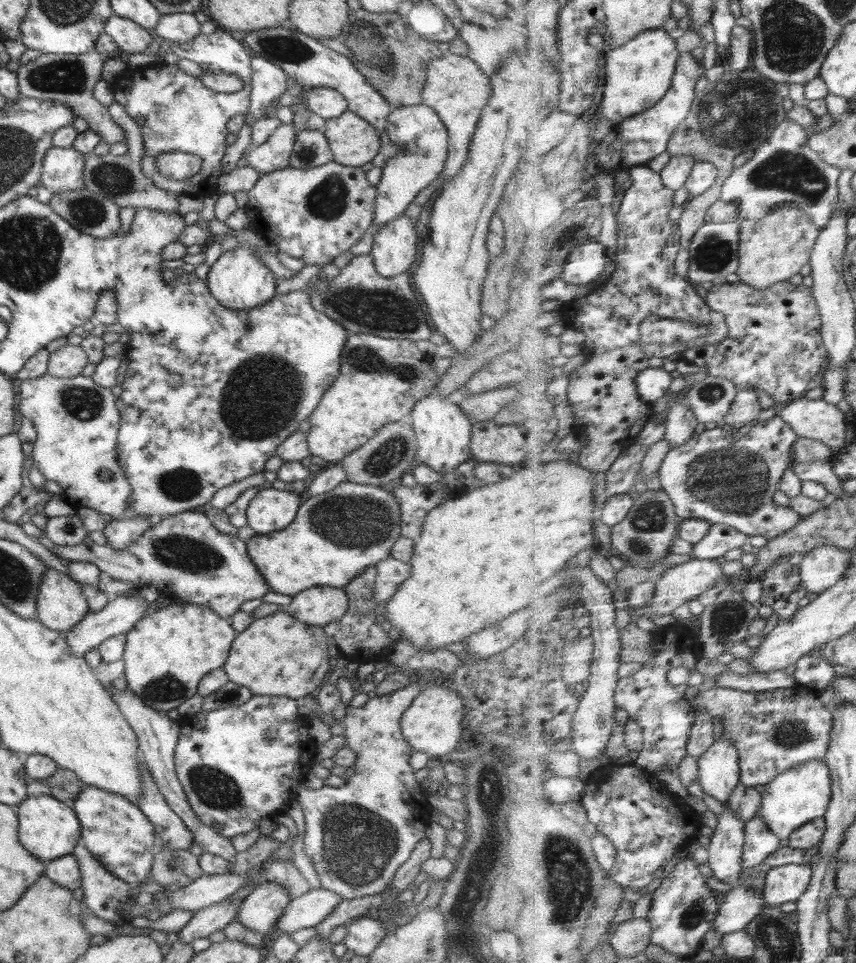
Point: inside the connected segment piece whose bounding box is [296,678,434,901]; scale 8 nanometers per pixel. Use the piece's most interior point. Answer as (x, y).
(358, 836)

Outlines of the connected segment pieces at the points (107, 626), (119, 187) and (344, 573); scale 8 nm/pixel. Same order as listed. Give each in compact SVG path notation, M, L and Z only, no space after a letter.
M140 595L139 597L113 596L102 610L89 611L78 624L64 634L69 650L76 656L84 656L90 650L98 648L107 638L127 633L148 612L150 612L149 602Z
M112 101L108 106L108 113L114 122L124 130L128 151L123 155L112 155L112 153L101 156L87 154L84 167L85 188L99 196L108 198L108 200L112 200L119 208L178 211L181 194L158 188L152 182L152 179L142 172L140 161L144 154L144 145L140 126L134 122L133 118L128 116L126 109L119 102Z
M344 481L336 488L333 488L330 493L318 494L311 496L303 504L299 506L294 520L283 530L278 530L269 534L256 534L247 541L244 546L247 553L250 555L252 562L255 564L258 572L265 578L265 581L270 585L272 592L294 596L301 590L306 590L312 587L319 586L333 586L334 588L342 589L346 586L356 575L359 575L364 569L369 566L375 566L377 562L390 557L390 550L396 539L401 536L401 508L395 496L390 492L382 489L379 486L363 485Z

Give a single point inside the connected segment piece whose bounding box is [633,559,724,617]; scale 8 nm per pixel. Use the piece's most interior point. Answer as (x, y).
(685, 581)

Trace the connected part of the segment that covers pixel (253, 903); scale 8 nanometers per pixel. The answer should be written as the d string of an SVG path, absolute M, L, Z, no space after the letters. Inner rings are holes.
M265 880L242 900L236 922L250 930L256 930L267 939L272 930L276 929L276 922L289 902L290 896L286 890Z

